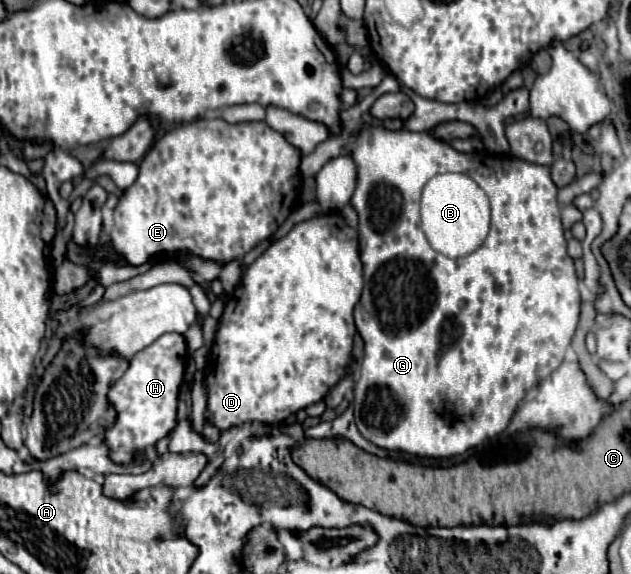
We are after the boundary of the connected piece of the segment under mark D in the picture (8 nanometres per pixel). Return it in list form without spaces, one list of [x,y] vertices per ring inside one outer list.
[[[316,215],[290,229],[244,269],[242,283],[226,299],[216,341],[210,351],[210,365],[204,369],[208,389],[206,415],[218,429],[244,421],[282,423],[298,409],[304,409],[328,395],[346,375],[352,359],[354,305],[362,293],[362,261],[358,253],[358,231],[342,215]]]

